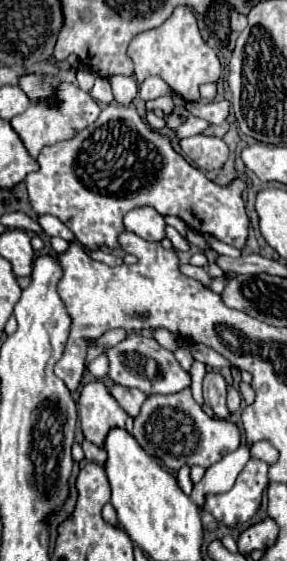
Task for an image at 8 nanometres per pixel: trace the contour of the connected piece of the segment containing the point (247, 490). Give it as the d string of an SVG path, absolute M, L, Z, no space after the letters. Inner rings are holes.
M249 459L231 491L205 497L205 509L211 511L217 517L217 521L221 521L227 527L247 525L255 517L263 493L269 485L267 471L267 463Z

